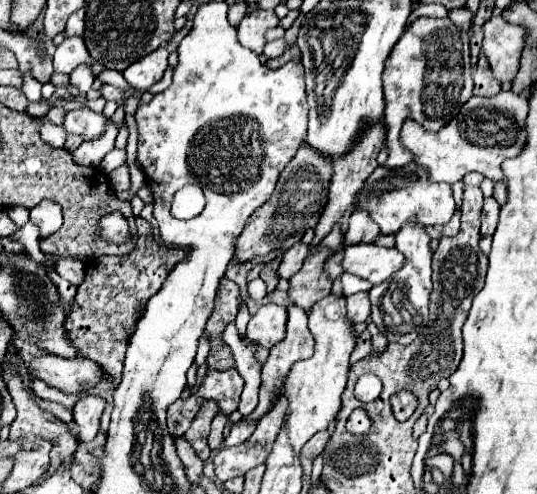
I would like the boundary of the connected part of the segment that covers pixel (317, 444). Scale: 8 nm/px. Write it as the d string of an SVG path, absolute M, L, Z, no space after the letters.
M321 431L317 435L313 435L305 445L303 445L303 455L309 457L309 459L315 459L323 449L325 449L325 443L329 441L329 431Z

